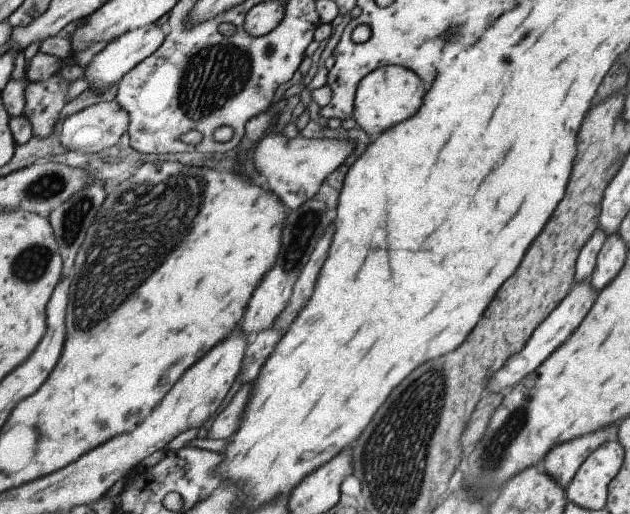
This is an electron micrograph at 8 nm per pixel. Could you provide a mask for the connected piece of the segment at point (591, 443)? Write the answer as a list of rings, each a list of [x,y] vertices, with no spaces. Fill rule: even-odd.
[[[604,427],[592,433],[569,439],[551,447],[544,456],[544,471],[561,487],[566,488],[580,464],[600,444],[608,441],[608,433],[614,427]]]

